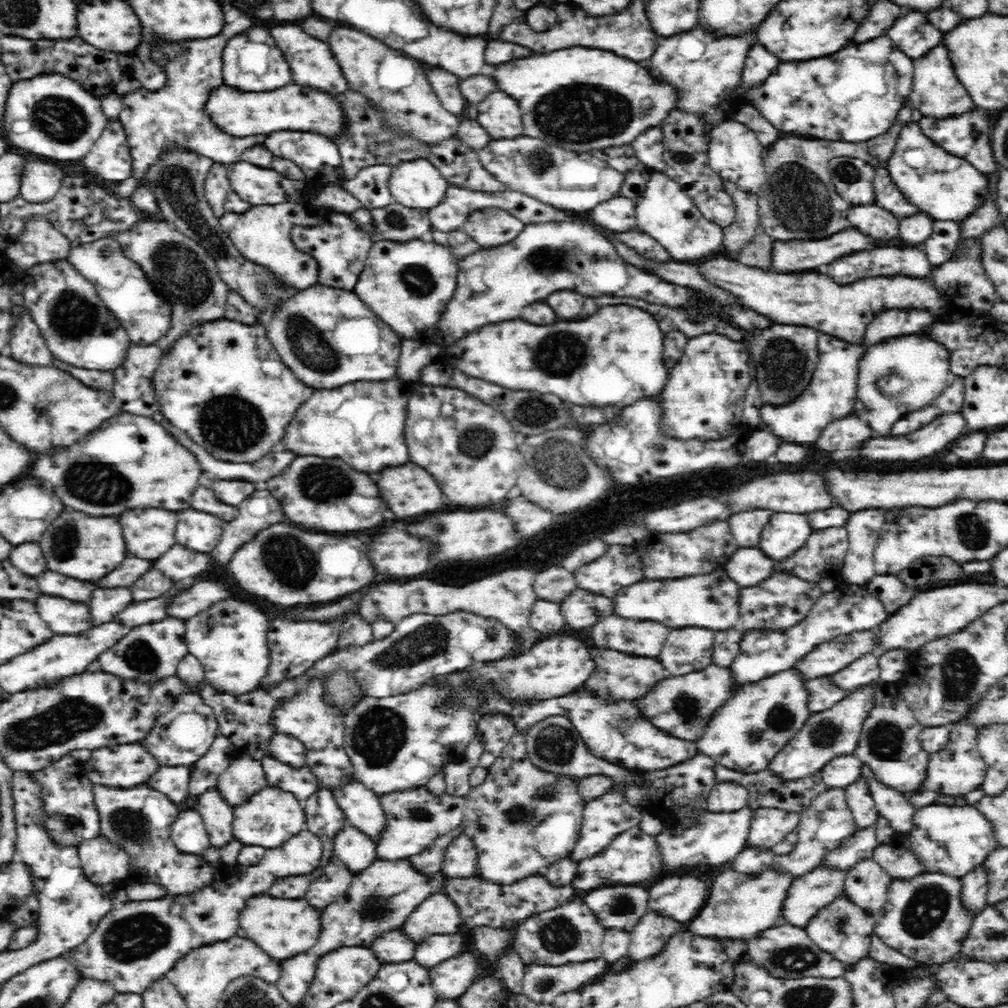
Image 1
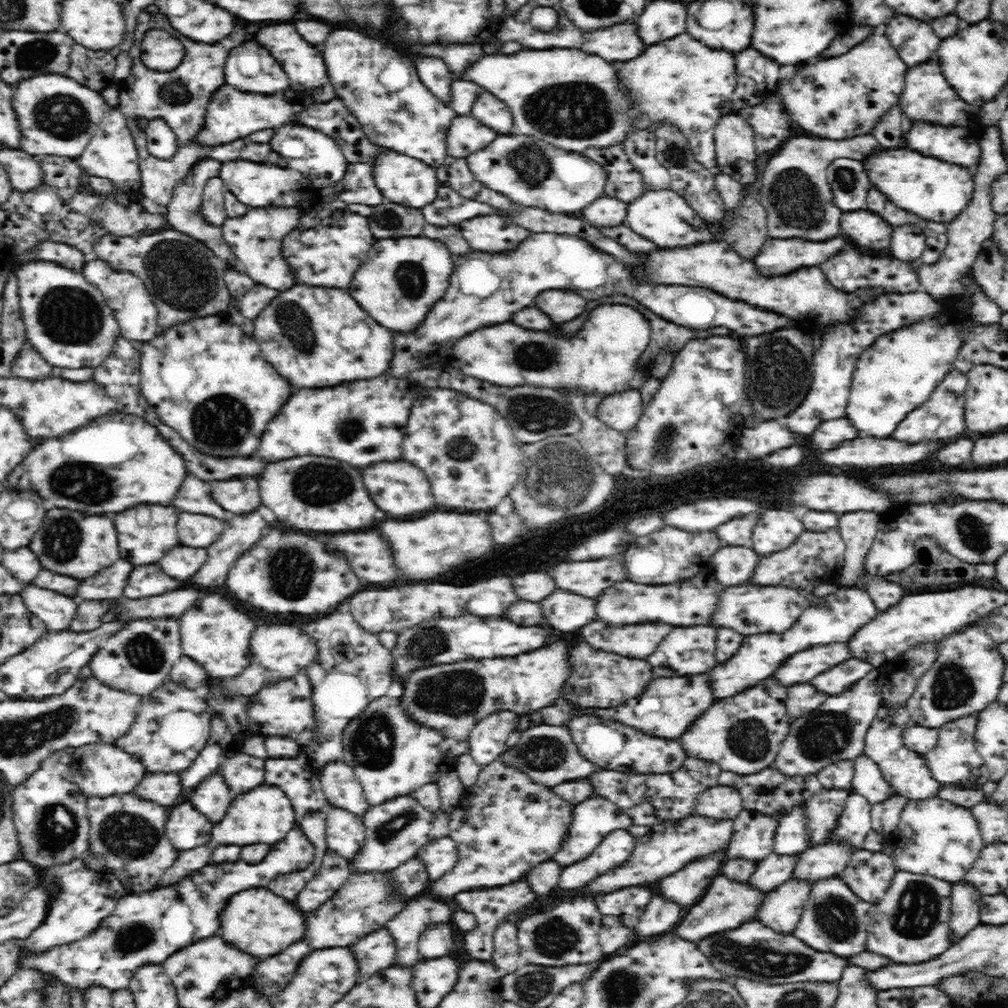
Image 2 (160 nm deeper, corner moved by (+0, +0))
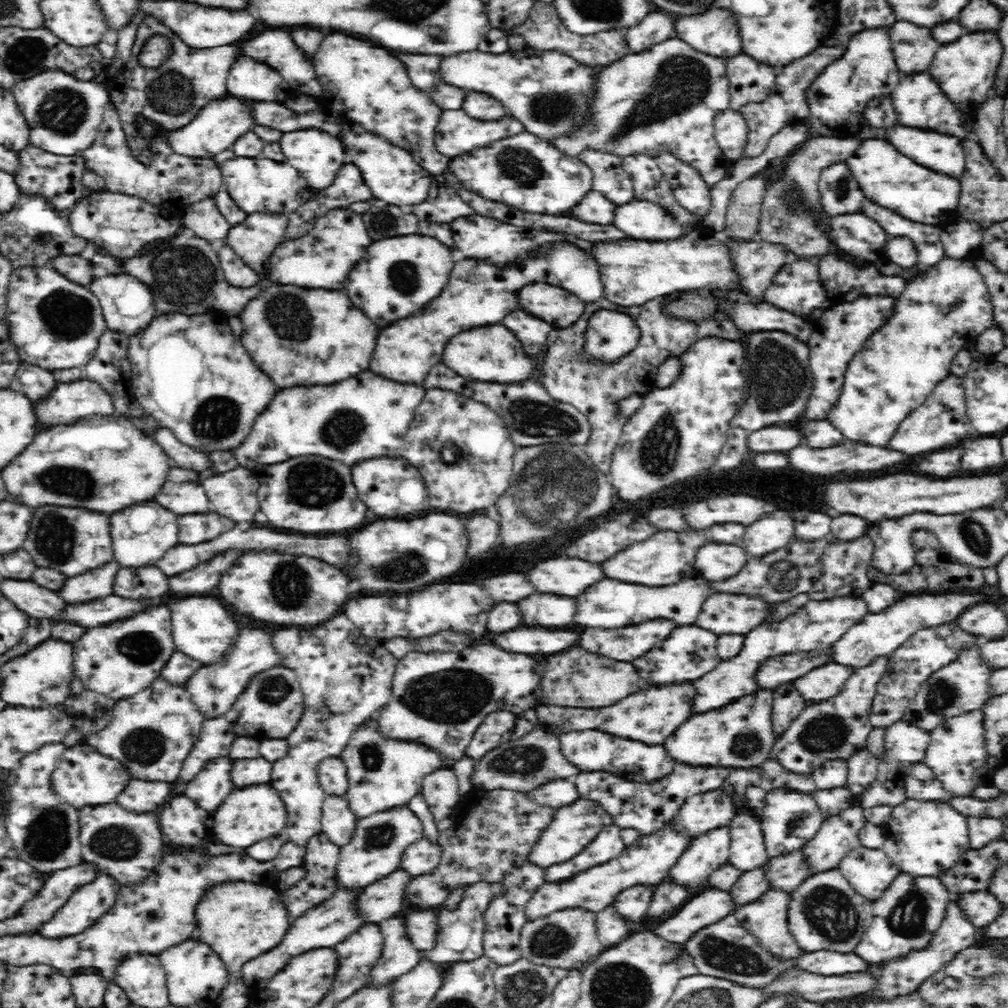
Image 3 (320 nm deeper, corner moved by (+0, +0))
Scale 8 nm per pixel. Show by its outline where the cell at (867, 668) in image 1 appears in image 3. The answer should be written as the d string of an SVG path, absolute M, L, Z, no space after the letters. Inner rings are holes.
M832 661L820 668L810 670L806 676L792 684L804 695L806 702L819 702L836 696L856 668Z

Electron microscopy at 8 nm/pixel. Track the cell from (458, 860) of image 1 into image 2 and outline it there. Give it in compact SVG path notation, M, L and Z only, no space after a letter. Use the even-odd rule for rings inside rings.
M450 837L438 838L419 851L416 856L426 863L430 880L438 880L452 871L460 861L458 844Z

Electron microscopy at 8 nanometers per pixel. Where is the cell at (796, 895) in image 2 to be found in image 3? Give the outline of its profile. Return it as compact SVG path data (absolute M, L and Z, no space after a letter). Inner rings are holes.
M770 889L754 902L739 905L734 914L735 918L756 935L760 943L770 949L776 957L784 959L794 958L799 953L797 942L789 930L788 904L792 900L792 893L782 889Z

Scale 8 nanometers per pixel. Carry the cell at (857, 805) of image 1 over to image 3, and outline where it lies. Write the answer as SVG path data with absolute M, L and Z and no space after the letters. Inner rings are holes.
M855 797L851 808L822 822L814 838L801 849L814 873L836 869L851 851L861 846L858 834L867 824L864 810Z

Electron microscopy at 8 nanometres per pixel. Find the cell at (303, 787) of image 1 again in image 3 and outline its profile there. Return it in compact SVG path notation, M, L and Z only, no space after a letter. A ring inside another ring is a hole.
M344 614L330 618L320 626L296 626L288 630L280 630L274 634L276 649L284 656L284 666L291 668L301 683L303 692L304 714L290 734L290 752L286 758L272 762L272 786L276 784L282 794L288 810L288 834L290 840L301 846L306 844L322 830L321 818L327 795L321 789L318 779L318 769L322 760L338 758L347 745L355 728L379 711L382 706L392 700L392 686L397 659L385 646L384 642L363 635L361 630Z

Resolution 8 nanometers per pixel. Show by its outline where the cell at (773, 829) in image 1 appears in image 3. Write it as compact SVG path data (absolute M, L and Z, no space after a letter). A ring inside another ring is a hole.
M738 812L729 823L729 833L730 865L744 872L758 868L770 860L765 846L763 825L759 818Z

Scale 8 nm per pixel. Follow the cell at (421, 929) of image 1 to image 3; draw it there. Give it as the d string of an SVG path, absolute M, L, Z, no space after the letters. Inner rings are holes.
M400 914L378 924L384 937L384 952L374 966L366 985L385 983L410 972L421 959L420 951L408 937L407 914Z

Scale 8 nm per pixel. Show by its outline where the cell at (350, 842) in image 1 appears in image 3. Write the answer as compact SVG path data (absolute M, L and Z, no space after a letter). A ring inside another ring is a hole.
M327 796L322 810L321 832L332 845L342 848L350 844L358 820L346 798Z

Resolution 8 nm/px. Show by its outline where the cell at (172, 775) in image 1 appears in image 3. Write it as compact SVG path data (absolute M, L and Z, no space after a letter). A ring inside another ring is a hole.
M133 778L116 802L127 810L159 812L170 801L170 794L170 782Z

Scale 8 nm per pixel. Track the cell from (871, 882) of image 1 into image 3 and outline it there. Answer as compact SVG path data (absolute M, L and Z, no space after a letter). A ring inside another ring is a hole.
M862 845L851 851L837 868L858 894L871 901L884 894L894 876L900 872L882 850Z

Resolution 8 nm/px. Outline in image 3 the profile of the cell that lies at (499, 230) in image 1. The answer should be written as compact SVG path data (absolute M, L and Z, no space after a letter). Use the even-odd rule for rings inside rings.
M476 214L474 218L470 216L470 218L454 220L452 222L452 234L454 234L454 240L458 244L458 250L462 250L464 256L468 256L468 258L484 258L484 260L496 262L498 266L502 266L504 262L514 262L518 256L524 256L536 244L564 240L564 236L560 236L560 234L546 234L546 232L538 232L538 230L524 230L520 226L498 222L496 218L484 218L480 214Z

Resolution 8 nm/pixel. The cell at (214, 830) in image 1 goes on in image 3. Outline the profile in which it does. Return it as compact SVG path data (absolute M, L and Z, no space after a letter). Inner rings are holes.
M218 758L212 762L212 766L206 766L200 770L200 774L186 786L186 796L194 800L202 810L214 812L218 806L224 804L228 794L234 790L234 784L230 780L230 764L224 758Z

